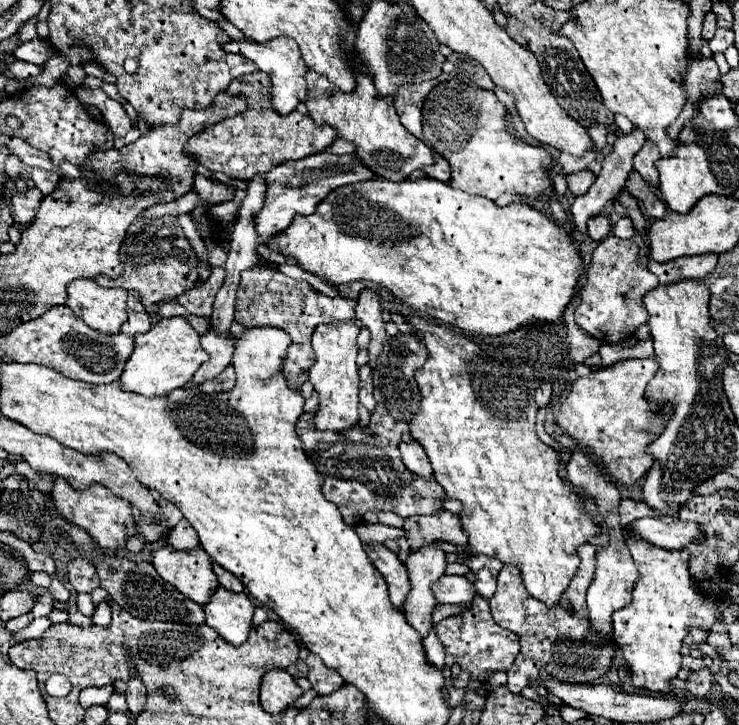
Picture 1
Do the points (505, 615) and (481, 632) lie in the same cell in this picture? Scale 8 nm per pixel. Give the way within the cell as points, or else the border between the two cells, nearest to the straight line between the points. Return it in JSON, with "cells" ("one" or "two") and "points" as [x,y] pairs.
{"cells":"two","points":[[489,599],[493,619],[502,628],[515,633],[521,644],[521,652],[517,655],[513,666],[508,672]]}

